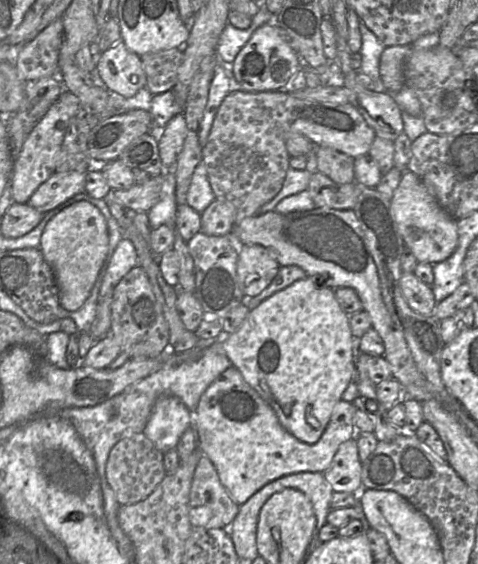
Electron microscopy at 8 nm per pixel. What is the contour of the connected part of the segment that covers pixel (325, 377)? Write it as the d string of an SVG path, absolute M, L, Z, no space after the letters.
M306 277L297 280L288 287L262 301L256 308L250 310L239 329L230 336L224 335L222 339L222 349L231 361L232 366L235 366L240 371L244 380L273 409L283 428L303 443L316 443L326 429L335 405L342 399L343 392L348 387L349 383L354 380L355 375L357 344L351 332L349 315L341 309L335 297L334 288L325 285L324 280L321 278Z

